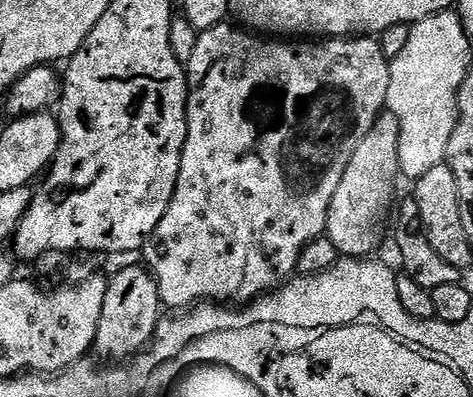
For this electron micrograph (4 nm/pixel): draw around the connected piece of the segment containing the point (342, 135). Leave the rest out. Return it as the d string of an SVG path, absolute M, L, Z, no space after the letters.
M225 21L217 27L201 31L194 57L190 57L186 65L191 88L188 92L188 136L184 142L178 185L170 201L170 209L166 209L166 217L158 221L158 229L154 229L142 248L143 266L154 277L161 304L165 308L184 309L201 301L211 301L217 305L247 305L261 295L283 287L297 274L296 266L298 257L302 257L302 249L327 232L330 201L334 201L334 193L338 193L338 185L342 185L342 173L346 173L346 165L350 165L354 149L362 145L362 137L374 129L374 121L378 121L378 117L386 111L390 61L383 52L379 38L328 37L323 41L277 41L239 26L231 27L230 24Z

